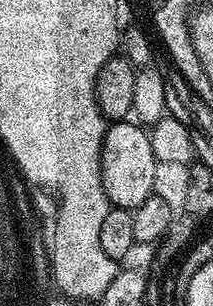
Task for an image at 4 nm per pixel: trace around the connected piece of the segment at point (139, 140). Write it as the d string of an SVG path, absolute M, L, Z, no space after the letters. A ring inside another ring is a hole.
M117 119L106 128L101 144L101 182L110 206L130 211L139 208L155 192L157 169L159 162L152 151L150 134L140 124Z

